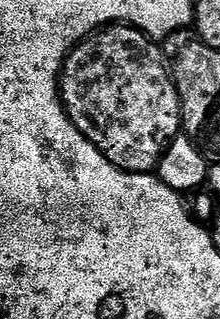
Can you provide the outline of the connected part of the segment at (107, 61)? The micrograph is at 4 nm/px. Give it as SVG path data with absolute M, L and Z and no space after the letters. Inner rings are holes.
M115 23L101 31L91 33L85 41L80 42L70 54L66 56L66 63L62 67L60 78L60 92L62 104L66 107L66 114L70 117L70 122L78 128L86 138L106 156L108 160L118 169L125 169L128 173L148 173L153 174L158 165L162 162L166 150L170 148L172 142L183 132L182 124L182 99L178 96L178 89L174 86L171 66L168 64L168 57L162 54L162 49L157 40L151 39L146 34L141 33L129 23Z

